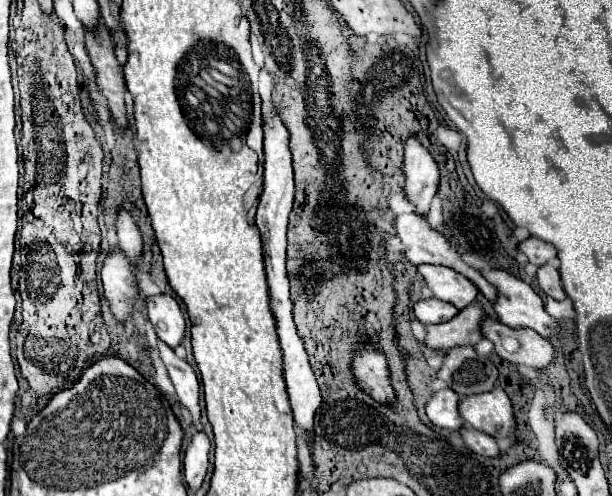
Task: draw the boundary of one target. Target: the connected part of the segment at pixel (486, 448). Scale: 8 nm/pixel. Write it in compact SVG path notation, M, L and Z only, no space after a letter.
M463 425L463 427L459 429L459 433L461 433L463 443L465 443L471 451L475 451L475 453L479 453L479 455L485 455L485 457L495 457L495 455L499 453L499 447L497 447L495 439L489 437L487 433L481 433L479 429L473 429L473 427L469 427L469 425Z

